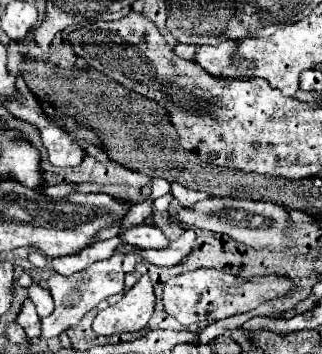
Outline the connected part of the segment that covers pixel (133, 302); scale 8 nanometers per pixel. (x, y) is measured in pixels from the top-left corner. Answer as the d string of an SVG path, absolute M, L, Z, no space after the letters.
M141 276L139 282L123 294L123 298L111 308L101 310L93 320L93 332L99 336L113 336L121 332L139 332L147 326L155 308L155 294L149 276Z

